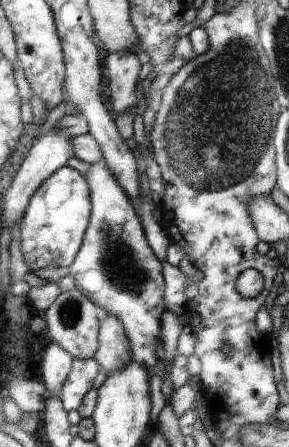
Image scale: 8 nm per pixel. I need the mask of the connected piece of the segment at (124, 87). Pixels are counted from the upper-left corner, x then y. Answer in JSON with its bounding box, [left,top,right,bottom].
[106,52,143,118]

